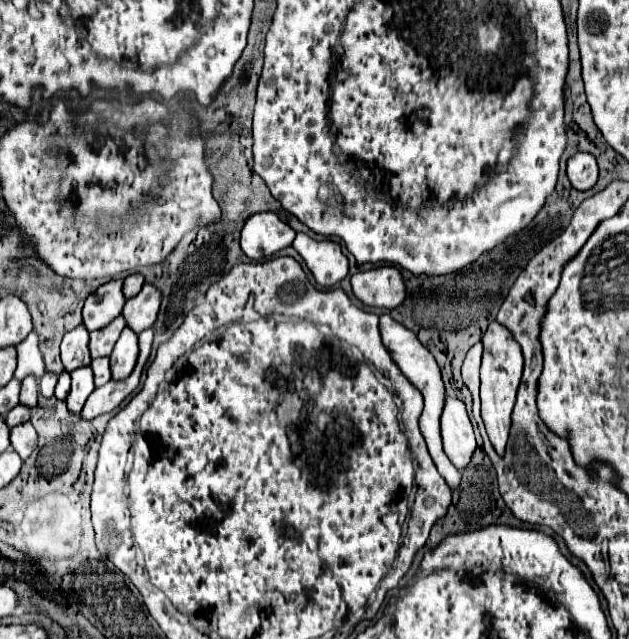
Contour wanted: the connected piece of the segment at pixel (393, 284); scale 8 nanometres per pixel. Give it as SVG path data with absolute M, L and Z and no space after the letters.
M382 265L352 275L352 291L368 307L394 309L406 297L402 273L394 265Z

